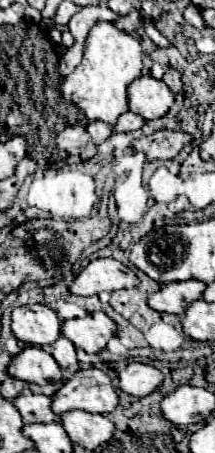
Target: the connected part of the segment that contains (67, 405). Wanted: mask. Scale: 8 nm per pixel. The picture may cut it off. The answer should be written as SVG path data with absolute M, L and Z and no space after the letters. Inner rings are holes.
M81 369L61 385L51 397L51 409L55 415L85 409L89 413L111 413L119 403L113 381L101 369Z

